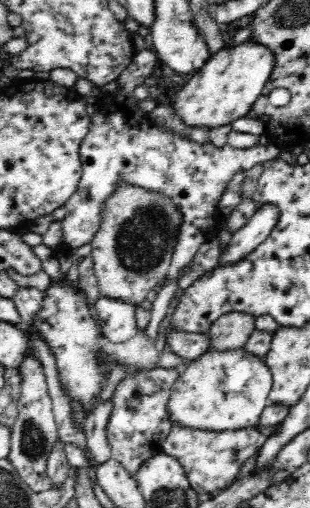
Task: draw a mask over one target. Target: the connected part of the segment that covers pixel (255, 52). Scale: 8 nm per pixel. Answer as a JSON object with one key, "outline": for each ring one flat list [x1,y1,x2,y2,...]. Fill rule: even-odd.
{"outline":[[251,40,242,42,235,46,224,47,214,55,210,56,206,64,192,74,192,77,188,81,178,82,177,86,172,90,168,91,161,99,161,104,172,110,173,115,188,128,197,129,216,129,224,127,224,125,230,125,234,121,241,119,252,112,252,107,260,97,266,81,272,73,272,67,274,67,274,56,261,45,252,43]]}

